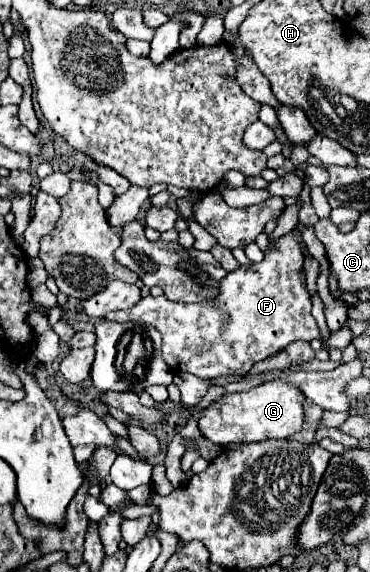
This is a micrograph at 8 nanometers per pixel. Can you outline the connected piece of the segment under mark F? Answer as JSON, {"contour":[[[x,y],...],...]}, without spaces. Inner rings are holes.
{"contour":[[[287,233],[285,237],[277,239],[265,251],[265,259],[261,263],[251,263],[249,267],[241,265],[239,269],[231,271],[221,281],[219,299],[213,303],[175,303],[169,301],[165,295],[161,297],[143,297],[133,309],[127,311],[111,311],[105,315],[107,321],[133,321],[139,319],[143,323],[153,325],[163,335],[163,359],[175,371],[187,371],[197,377],[227,377],[227,375],[245,375],[253,363],[267,359],[269,355],[285,349],[291,341],[303,339],[319,339],[319,327],[311,315],[311,293],[305,283],[305,269],[303,269],[303,253],[299,245],[299,233]]]}

